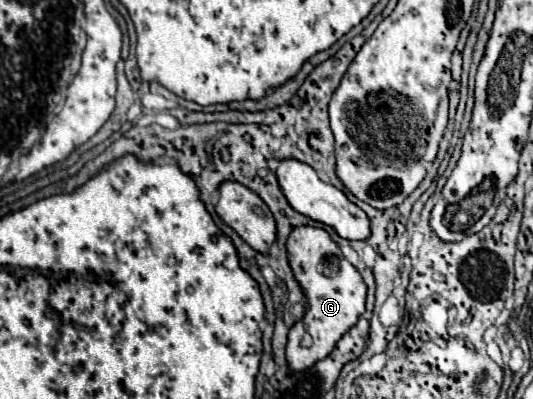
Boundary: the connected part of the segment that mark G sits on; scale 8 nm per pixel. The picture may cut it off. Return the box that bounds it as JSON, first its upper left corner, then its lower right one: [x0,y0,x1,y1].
[286,227,366,371]

